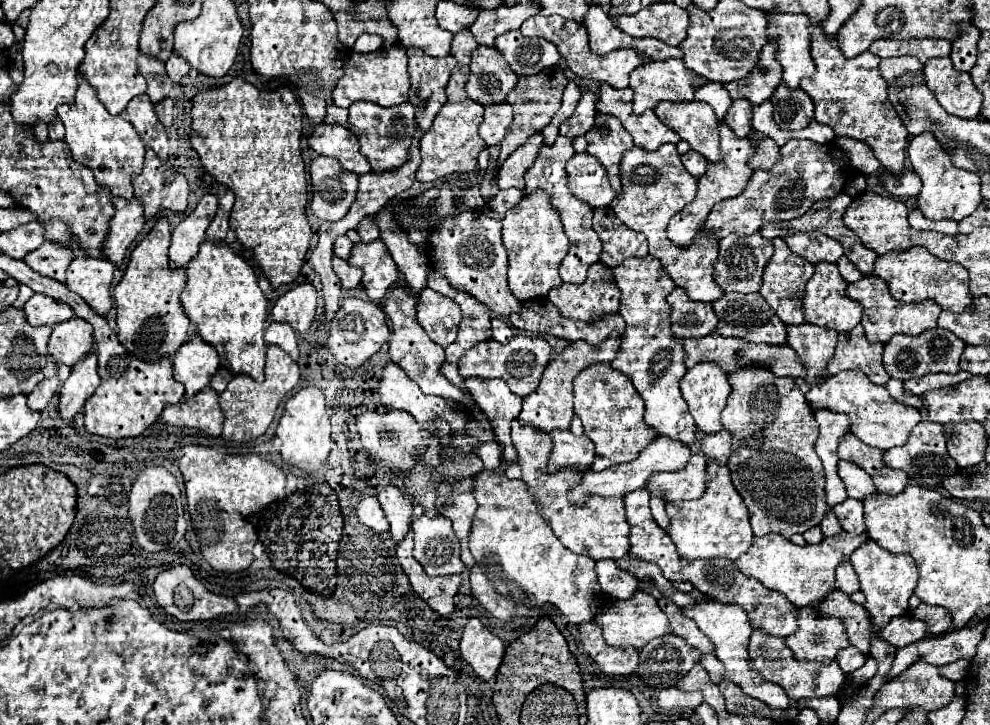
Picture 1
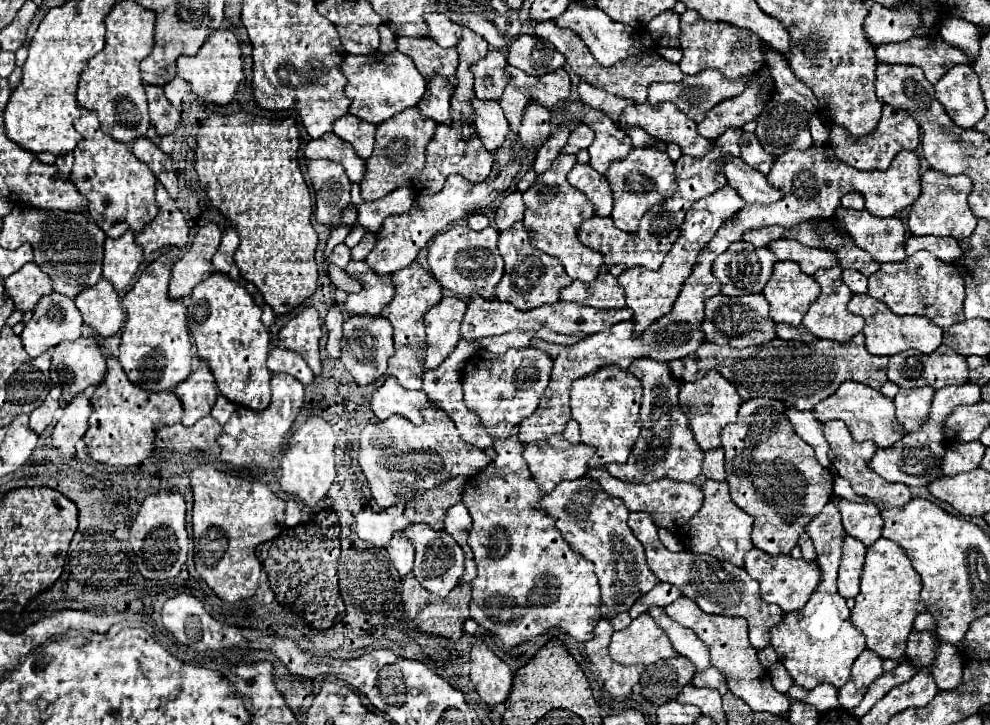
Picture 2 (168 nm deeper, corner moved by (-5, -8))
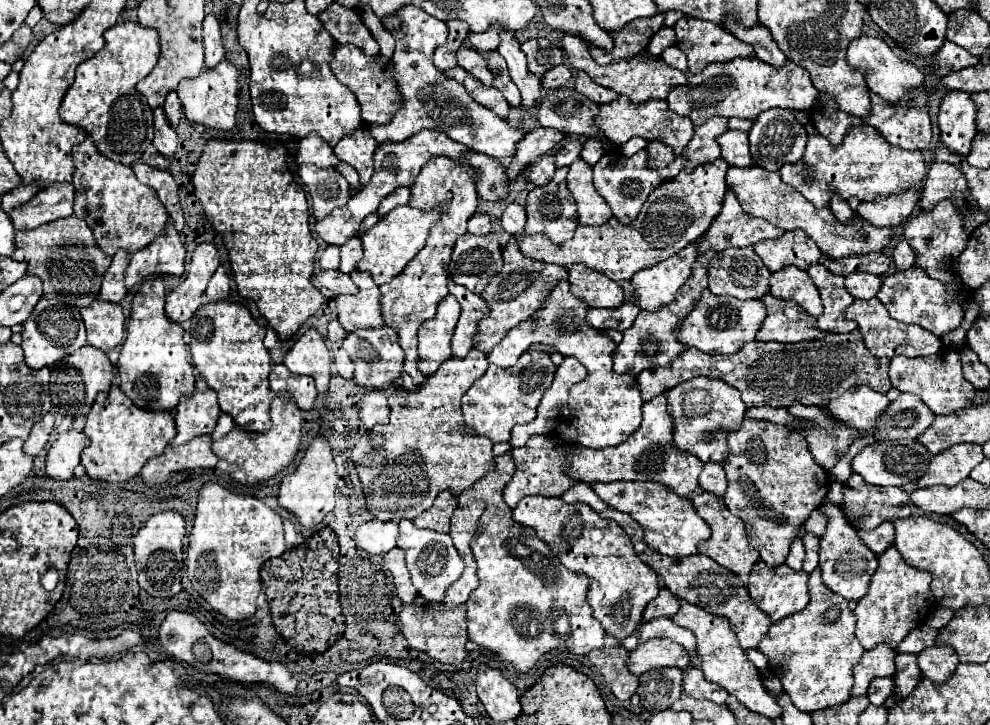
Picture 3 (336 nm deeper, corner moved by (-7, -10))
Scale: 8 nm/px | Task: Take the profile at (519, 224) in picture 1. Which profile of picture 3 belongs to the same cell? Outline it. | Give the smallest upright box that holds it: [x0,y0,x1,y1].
[474,237,568,355]

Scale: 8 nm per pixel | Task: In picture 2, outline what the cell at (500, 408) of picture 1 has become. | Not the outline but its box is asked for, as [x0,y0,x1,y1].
[462,429,600,647]

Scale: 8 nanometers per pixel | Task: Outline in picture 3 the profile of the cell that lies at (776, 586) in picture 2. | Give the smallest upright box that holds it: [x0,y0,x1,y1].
[748,561,810,623]

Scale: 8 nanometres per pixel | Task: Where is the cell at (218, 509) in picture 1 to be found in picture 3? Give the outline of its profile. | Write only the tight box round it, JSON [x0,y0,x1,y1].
[186,483,286,621]

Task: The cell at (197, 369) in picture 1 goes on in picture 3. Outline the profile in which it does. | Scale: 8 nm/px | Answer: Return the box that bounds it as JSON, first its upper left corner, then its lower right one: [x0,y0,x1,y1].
[170,389,220,445]

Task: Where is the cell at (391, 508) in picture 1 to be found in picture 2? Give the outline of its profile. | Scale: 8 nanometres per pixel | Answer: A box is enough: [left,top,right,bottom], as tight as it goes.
[386,531,414,579]

